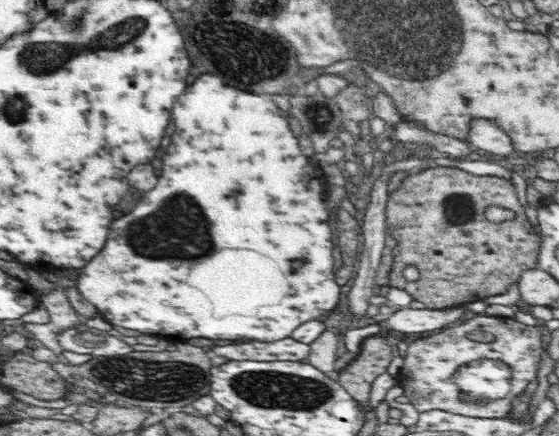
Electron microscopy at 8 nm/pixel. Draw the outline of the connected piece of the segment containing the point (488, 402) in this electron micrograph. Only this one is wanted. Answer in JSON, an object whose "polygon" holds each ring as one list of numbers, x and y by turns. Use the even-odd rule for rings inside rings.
{"polygon":[[472,314,453,327,438,334,419,338,408,344,407,355,397,374,397,381,404,395,419,412,441,409,445,412,475,418,505,417,510,411,510,402,527,384,536,380,543,342,536,325,521,324,514,317,492,317,486,314],[472,330,491,332,495,339,490,343,477,342,468,337]]}

